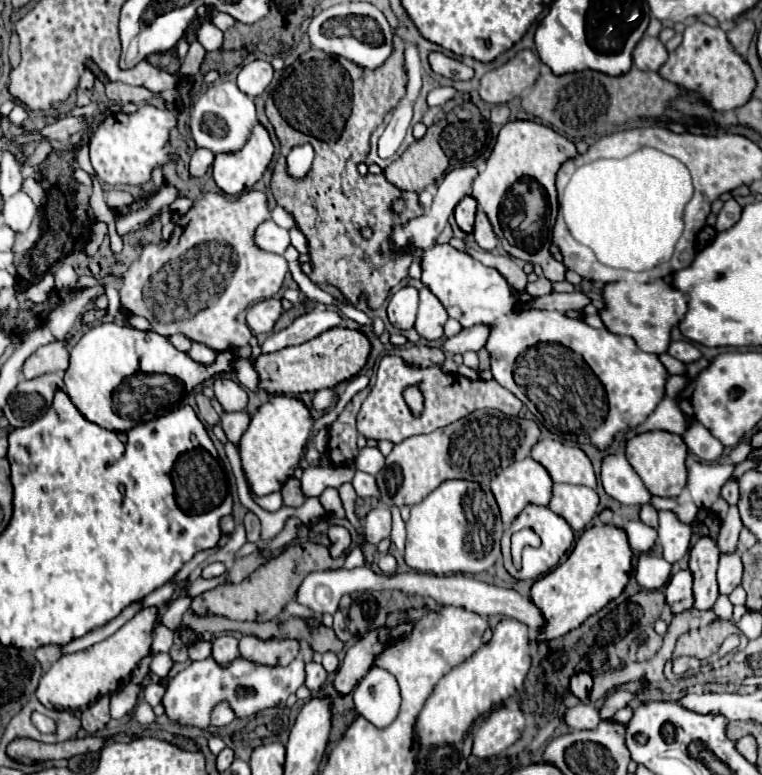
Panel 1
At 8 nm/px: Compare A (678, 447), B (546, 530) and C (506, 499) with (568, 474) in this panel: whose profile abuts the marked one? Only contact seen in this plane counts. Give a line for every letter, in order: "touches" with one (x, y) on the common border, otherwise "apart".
A: apart
B: apart
C: touches (544, 468)

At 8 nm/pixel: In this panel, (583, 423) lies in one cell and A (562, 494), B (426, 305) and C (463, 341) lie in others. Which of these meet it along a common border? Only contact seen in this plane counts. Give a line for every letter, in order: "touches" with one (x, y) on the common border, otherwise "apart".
A: apart
B: touches (438, 300)
C: touches (484, 324)

